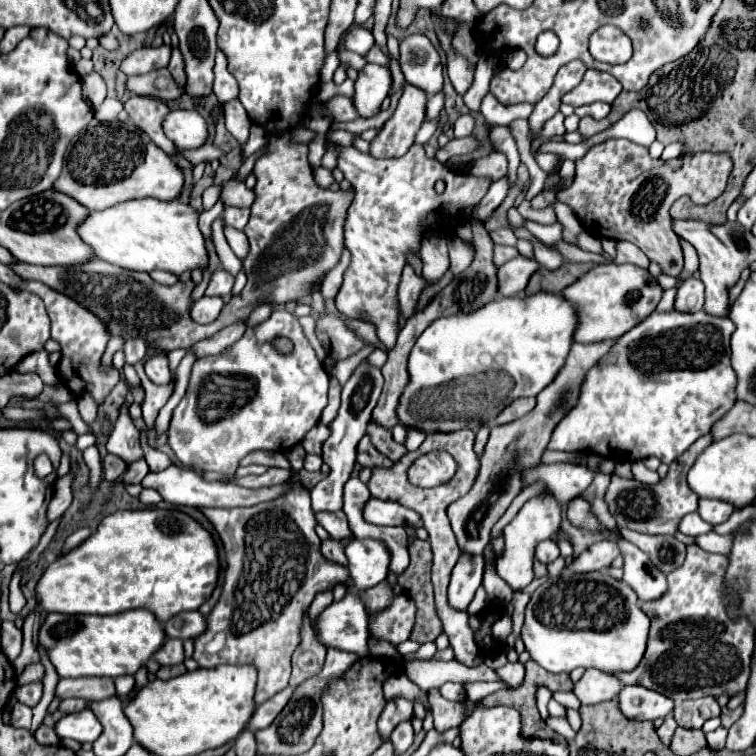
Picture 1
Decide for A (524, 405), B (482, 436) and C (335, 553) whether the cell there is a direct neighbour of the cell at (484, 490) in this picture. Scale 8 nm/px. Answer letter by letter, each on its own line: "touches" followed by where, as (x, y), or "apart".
A: touches (525, 413)
B: touches (486, 442)
C: apart

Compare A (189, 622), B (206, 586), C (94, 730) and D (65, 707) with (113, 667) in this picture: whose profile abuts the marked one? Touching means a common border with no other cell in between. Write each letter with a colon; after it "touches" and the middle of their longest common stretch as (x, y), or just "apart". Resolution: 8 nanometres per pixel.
A: touches (165, 630)
B: touches (110, 614)
C: apart
D: apart

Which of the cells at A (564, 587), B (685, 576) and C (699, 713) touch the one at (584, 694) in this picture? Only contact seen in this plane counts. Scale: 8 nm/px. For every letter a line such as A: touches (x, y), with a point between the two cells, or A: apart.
A: touches (601, 670)
B: touches (619, 679)
C: apart

